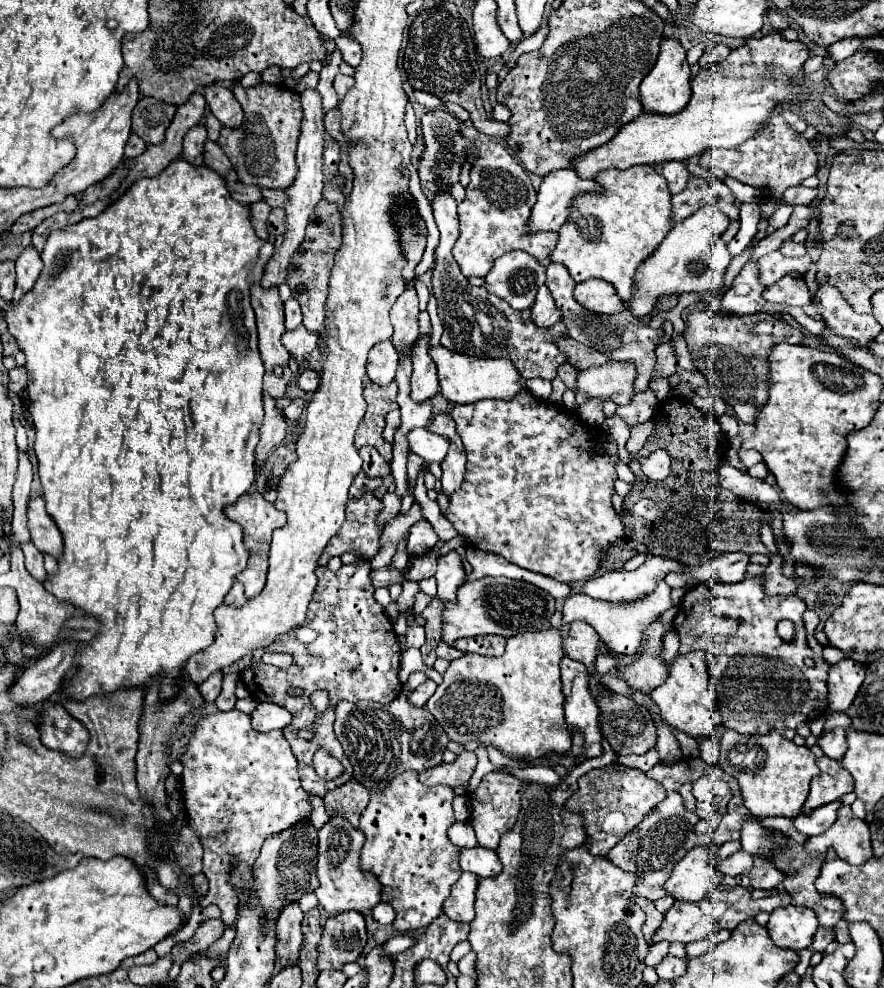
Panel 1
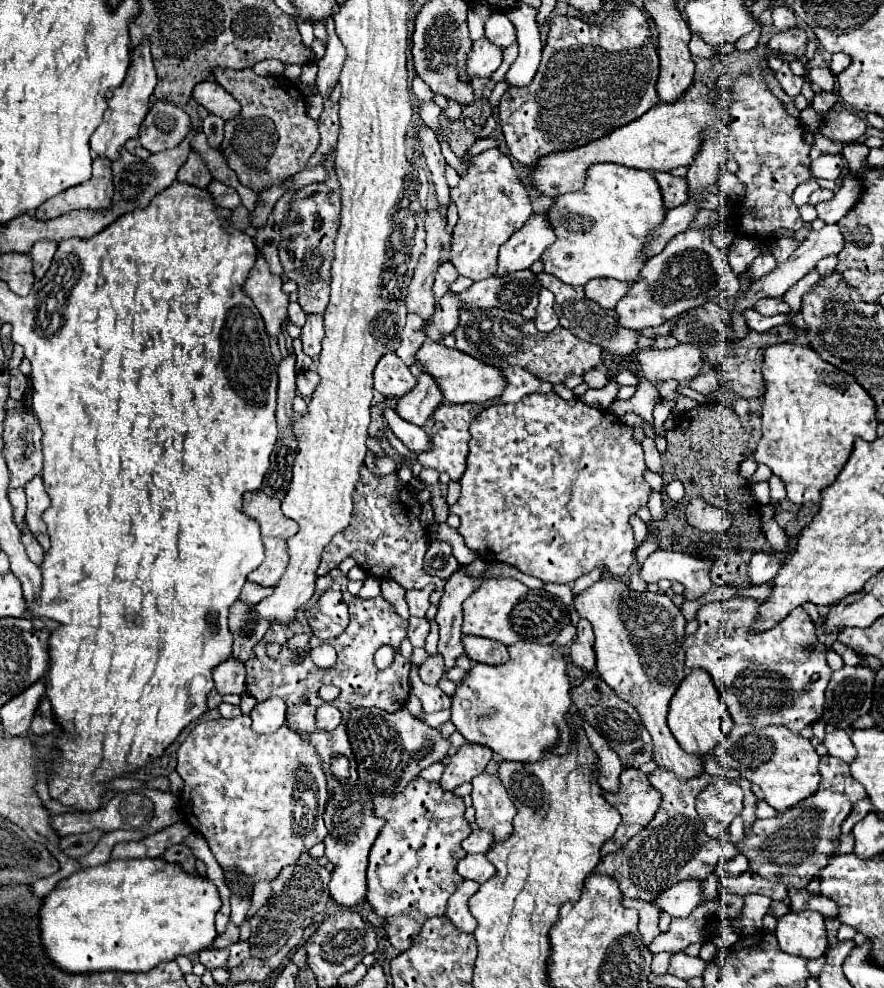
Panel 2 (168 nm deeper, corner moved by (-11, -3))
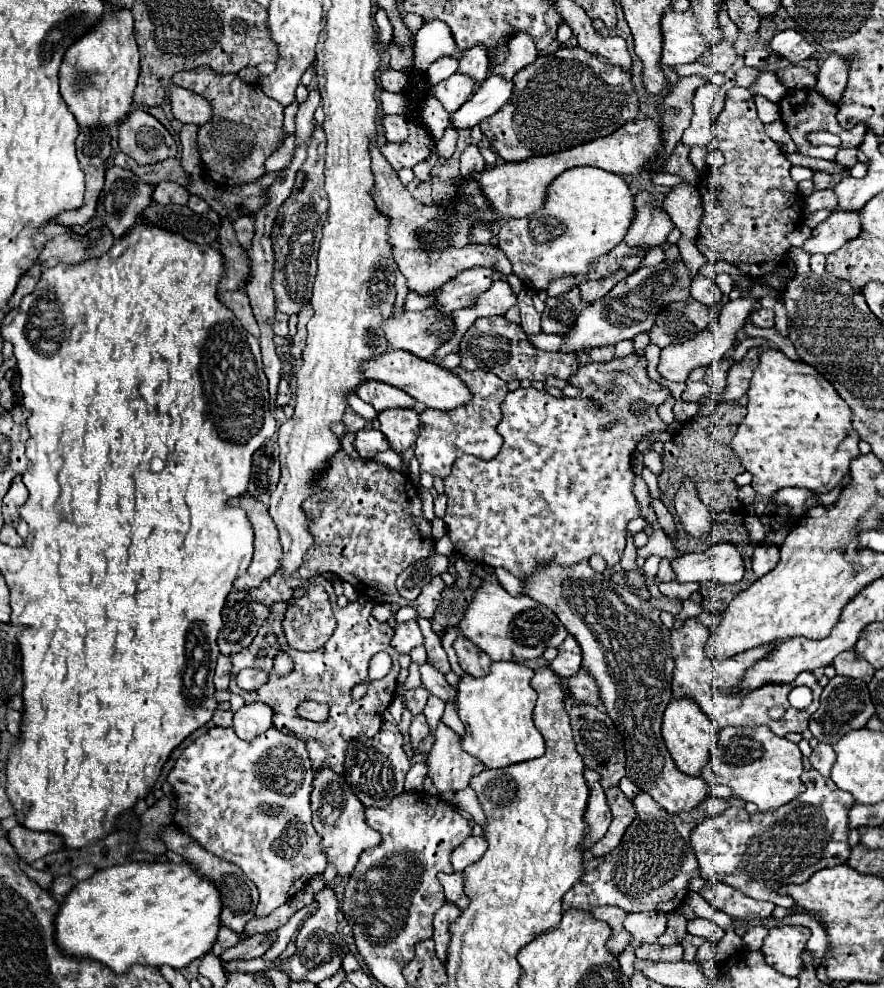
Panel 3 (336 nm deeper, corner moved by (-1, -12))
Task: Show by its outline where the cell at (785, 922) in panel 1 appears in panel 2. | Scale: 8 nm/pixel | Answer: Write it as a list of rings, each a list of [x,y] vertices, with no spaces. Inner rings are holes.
[[[790,911],[778,919],[776,939],[784,953],[818,959],[828,947],[824,917],[812,911]]]

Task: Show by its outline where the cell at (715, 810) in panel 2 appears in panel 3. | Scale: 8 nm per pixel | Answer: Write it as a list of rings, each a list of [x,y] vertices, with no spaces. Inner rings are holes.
[[[808,770],[802,774],[802,782],[806,790],[790,800],[786,806],[770,812],[748,814],[740,808],[728,808],[716,818],[704,818],[690,834],[690,844],[700,862],[702,876],[708,882],[724,882],[730,884],[756,900],[770,900],[776,906],[792,908],[792,898],[782,898],[778,890],[786,884],[802,884],[810,880],[810,876],[822,868],[832,868],[850,856],[848,846],[848,812],[854,806],[854,798],[850,792],[838,790],[832,778],[824,778],[818,770]]]

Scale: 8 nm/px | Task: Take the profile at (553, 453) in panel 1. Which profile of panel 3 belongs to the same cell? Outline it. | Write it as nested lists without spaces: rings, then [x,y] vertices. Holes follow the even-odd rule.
[[[636,356],[616,358],[616,360],[604,362],[604,364],[592,362],[586,368],[580,368],[570,378],[570,384],[574,384],[574,386],[578,386],[582,390],[580,398],[554,398],[548,392],[540,392],[536,388],[518,388],[514,392],[508,392],[508,396],[502,402],[502,420],[496,426],[498,434],[504,438],[504,444],[502,444],[498,456],[494,456],[492,460],[462,456],[462,458],[458,458],[454,462],[452,474],[444,480],[446,496],[448,496],[448,510],[446,510],[444,522],[446,522],[446,528],[448,528],[448,536],[450,536],[452,544],[454,544],[454,550],[460,556],[464,556],[466,560],[476,562],[476,564],[484,564],[484,566],[490,566],[490,568],[504,568],[512,576],[516,576],[520,580],[530,578],[540,564],[556,562],[556,564],[562,564],[562,566],[572,566],[572,564],[578,564],[582,560],[588,560],[594,554],[604,556],[608,568],[614,568],[614,564],[620,562],[620,558],[624,554],[624,548],[626,548],[626,526],[628,526],[630,520],[640,516],[640,506],[638,506],[638,500],[636,500],[634,490],[632,490],[634,488],[634,476],[632,476],[634,472],[632,472],[630,456],[632,456],[632,452],[636,448],[636,442],[642,438],[642,434],[666,430],[666,424],[658,418],[656,408],[668,398],[670,392],[668,392],[668,388],[652,382],[646,376],[646,360],[640,360]],[[636,400],[642,400],[642,402],[646,402],[650,406],[644,416],[636,416],[636,414],[630,412],[630,404],[636,402]]]

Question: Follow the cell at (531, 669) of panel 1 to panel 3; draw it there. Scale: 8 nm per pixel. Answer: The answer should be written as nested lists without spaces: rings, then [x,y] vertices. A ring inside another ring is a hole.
[[[494,662],[490,672],[484,678],[474,678],[468,674],[460,678],[456,686],[456,692],[458,692],[456,706],[458,706],[458,716],[466,728],[466,734],[460,738],[460,742],[462,742],[462,748],[474,758],[478,758],[486,768],[504,768],[544,754],[544,738],[532,722],[532,712],[538,698],[538,694],[530,686],[532,676],[534,676],[534,670],[530,666],[524,666],[518,662]]]

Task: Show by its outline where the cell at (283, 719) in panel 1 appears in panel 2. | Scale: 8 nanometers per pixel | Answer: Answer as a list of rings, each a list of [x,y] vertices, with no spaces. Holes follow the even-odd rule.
[[[270,697],[250,711],[252,729],[256,733],[272,733],[286,723],[286,703],[280,697]]]

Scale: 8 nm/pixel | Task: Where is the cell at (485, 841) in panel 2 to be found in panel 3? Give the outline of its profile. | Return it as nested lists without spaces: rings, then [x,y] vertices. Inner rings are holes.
[[[470,836],[464,844],[460,844],[452,852],[454,870],[464,870],[472,862],[476,862],[484,852],[486,852],[486,838],[484,836]]]

